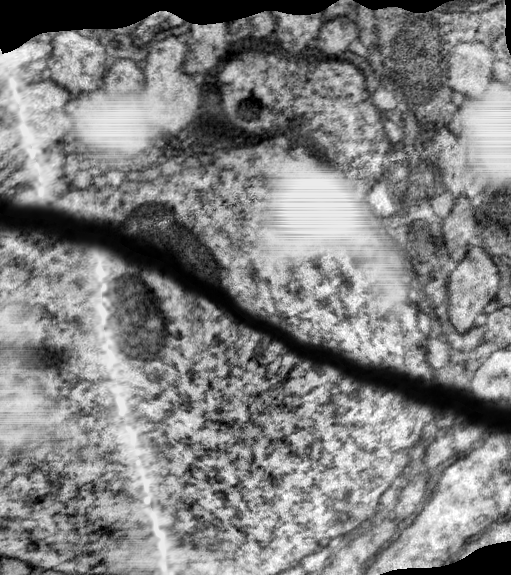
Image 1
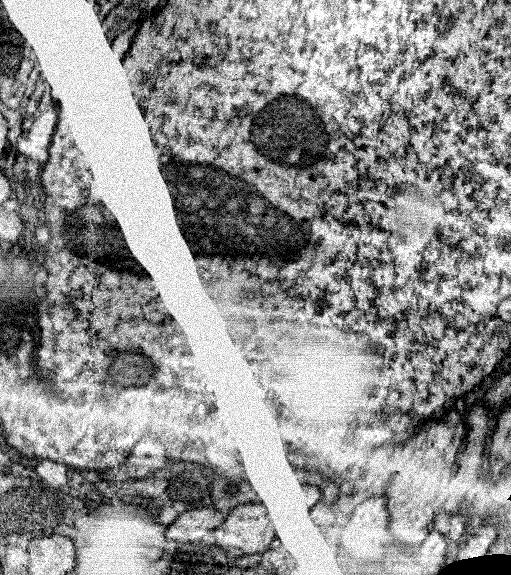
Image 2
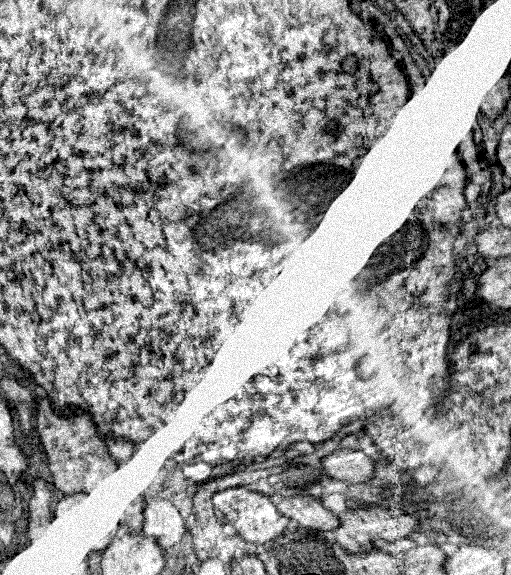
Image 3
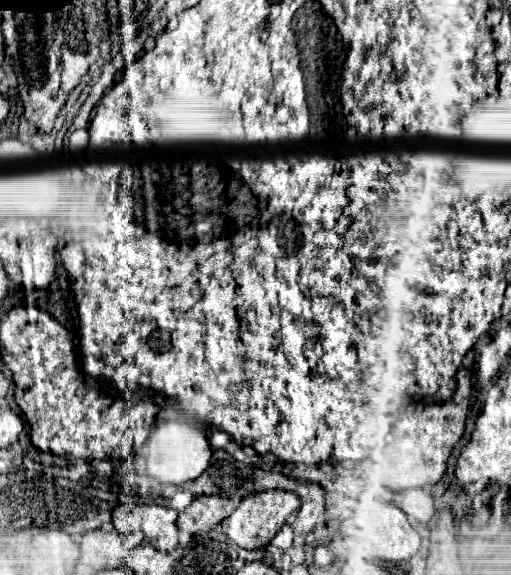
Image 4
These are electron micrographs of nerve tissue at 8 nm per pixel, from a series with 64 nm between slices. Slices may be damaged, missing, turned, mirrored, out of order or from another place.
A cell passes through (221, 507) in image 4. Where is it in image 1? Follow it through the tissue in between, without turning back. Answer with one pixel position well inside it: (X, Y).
(458, 230)

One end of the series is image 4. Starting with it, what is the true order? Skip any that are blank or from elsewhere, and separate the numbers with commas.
4, 3, 1, 2

